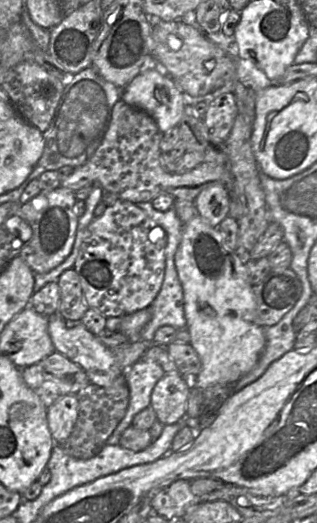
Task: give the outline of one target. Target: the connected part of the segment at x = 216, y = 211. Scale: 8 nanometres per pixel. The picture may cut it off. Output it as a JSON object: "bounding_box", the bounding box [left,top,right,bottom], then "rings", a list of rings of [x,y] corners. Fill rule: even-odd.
{"bounding_box":[194,184,230,227],"rings":[[[224,184],[203,189],[194,199],[196,214],[217,227],[229,213],[230,192]]]}

